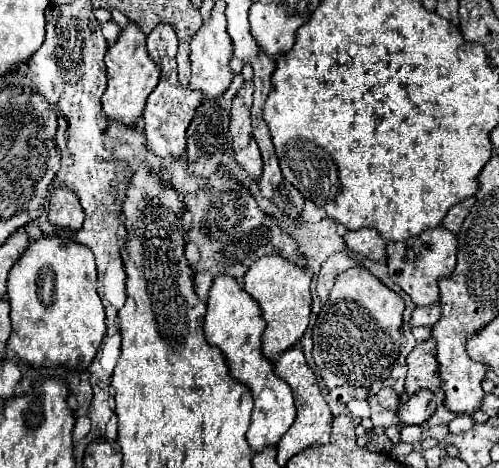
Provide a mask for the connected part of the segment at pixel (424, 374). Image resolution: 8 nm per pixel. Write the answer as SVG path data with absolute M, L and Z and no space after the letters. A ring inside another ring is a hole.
M429 338L425 342L419 342L417 348L411 350L405 390L409 394L415 394L419 390L439 390L439 376L435 374L435 370L439 370L439 362L435 362L435 340Z

